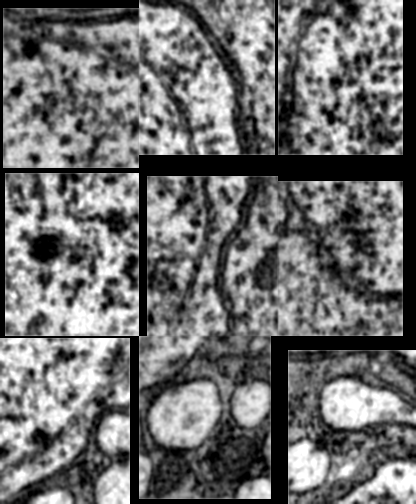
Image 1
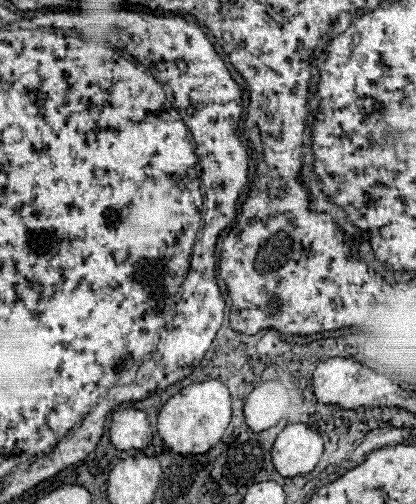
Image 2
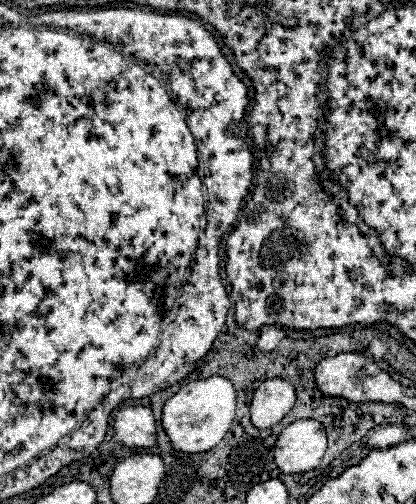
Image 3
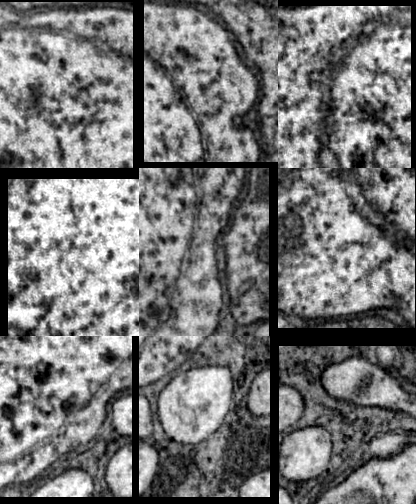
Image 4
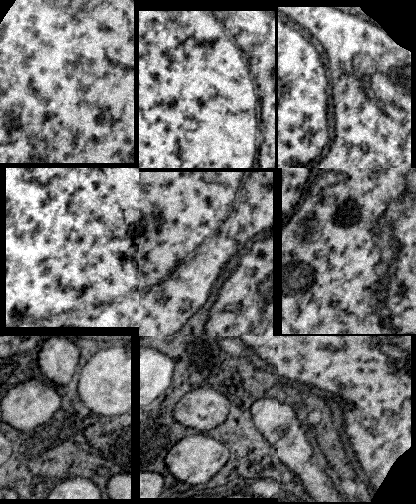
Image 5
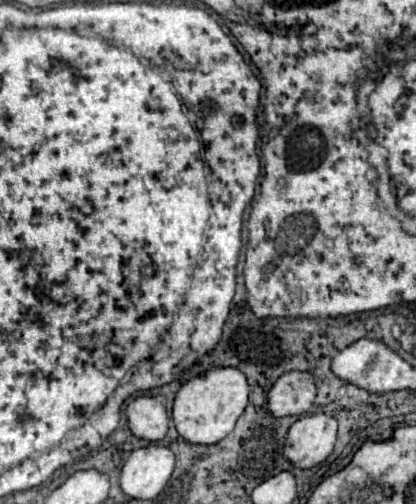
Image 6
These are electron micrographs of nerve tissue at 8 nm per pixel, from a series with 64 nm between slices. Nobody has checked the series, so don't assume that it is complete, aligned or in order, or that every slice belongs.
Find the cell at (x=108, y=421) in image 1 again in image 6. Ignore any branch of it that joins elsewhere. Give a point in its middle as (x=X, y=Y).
(x=148, y=419)

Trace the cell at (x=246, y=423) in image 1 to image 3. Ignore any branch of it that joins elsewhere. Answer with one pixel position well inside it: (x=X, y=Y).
(x=272, y=402)

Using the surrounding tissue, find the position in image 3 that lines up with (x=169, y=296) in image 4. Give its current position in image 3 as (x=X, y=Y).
(x=178, y=297)

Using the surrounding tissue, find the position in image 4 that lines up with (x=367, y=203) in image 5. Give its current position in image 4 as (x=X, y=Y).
(x=311, y=139)

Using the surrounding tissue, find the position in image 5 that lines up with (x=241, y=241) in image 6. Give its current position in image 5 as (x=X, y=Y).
(x=237, y=263)

